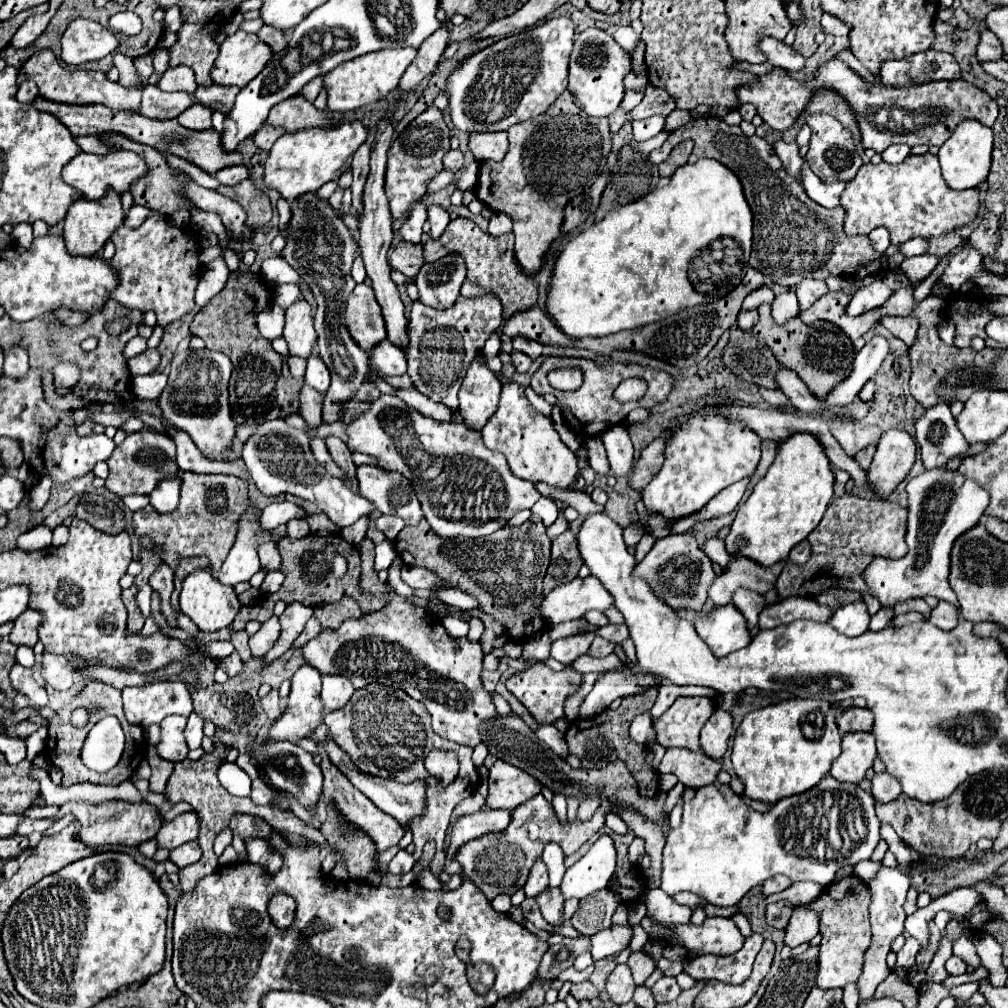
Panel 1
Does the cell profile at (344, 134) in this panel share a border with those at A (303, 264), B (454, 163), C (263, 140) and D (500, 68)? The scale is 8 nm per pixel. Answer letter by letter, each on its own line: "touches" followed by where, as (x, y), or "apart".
A: touches (302, 194)
B: apart
C: touches (275, 141)
D: apart

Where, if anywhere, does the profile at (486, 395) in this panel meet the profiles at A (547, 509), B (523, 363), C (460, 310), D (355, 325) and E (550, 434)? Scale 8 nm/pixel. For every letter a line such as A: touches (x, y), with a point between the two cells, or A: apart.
A: apart
B: apart
C: touches (461, 382)
D: apart
E: touches (497, 407)

